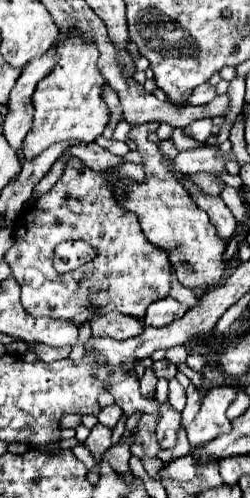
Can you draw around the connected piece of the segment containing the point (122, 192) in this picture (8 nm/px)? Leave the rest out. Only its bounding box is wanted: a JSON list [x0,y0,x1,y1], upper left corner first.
[113,123,227,291]

